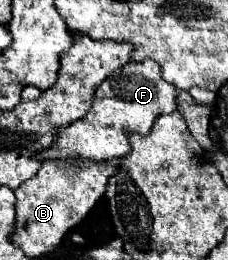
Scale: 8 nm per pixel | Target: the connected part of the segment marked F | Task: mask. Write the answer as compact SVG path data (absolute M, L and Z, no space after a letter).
M151 60L127 62L121 68L121 74L109 76L95 92L93 106L85 118L69 124L59 130L61 138L51 148L43 150L37 158L89 158L89 160L107 160L125 156L131 152L129 136L131 134L149 134L153 122L159 114L171 114L177 110L177 88L161 78L161 66Z

